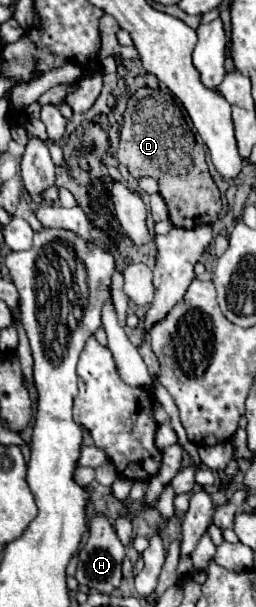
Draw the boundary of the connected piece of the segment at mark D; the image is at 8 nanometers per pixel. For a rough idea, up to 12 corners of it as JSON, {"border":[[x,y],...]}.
{"border":[[172,94],[128,98],[118,160],[156,178],[172,224],[222,198]]}

